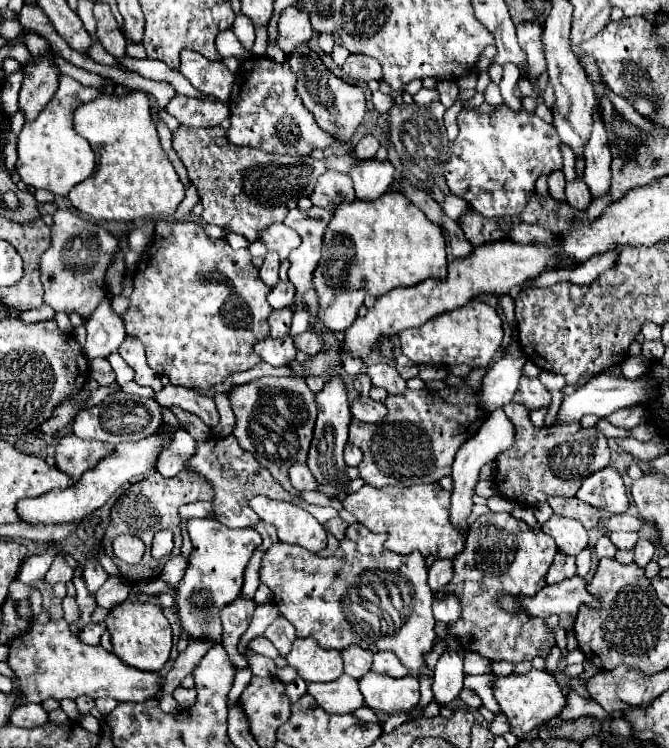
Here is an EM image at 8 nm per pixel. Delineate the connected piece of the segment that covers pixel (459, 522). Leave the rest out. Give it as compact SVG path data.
M496 410L494 414L490 414L490 418L484 420L484 424L480 426L480 430L462 444L462 448L458 450L454 464L452 464L452 478L454 478L454 492L452 492L452 506L450 506L450 520L454 526L458 526L462 532L468 530L468 516L470 516L470 508L472 508L472 494L474 494L474 486L478 482L478 472L486 462L492 462L500 452L508 450L516 440L516 428L510 422L510 418L504 414L504 410Z

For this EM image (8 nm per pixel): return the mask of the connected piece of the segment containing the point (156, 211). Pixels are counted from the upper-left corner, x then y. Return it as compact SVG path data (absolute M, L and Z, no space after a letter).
M134 90L126 98L100 94L100 98L76 108L74 130L92 142L96 152L96 172L76 184L68 194L74 208L96 220L124 222L140 218L172 218L176 214L186 188L160 148L146 92Z

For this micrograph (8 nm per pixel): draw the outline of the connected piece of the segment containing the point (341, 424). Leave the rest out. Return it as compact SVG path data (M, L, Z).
M338 374L330 376L324 390L316 394L316 402L318 402L318 420L314 426L314 440L308 454L308 468L312 470L312 474L316 476L320 484L320 492L324 492L326 496L338 496L338 500L344 500L346 496L344 488L350 478L344 472L346 464L342 458L342 450L344 450L344 444L348 442L348 424L352 420L352 414L350 414L346 382L342 380L342 376Z

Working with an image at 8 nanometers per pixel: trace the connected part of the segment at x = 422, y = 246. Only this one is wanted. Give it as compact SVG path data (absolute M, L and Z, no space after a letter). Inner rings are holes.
M386 192L376 200L354 200L338 206L324 232L322 258L314 270L318 296L316 318L330 330L346 330L366 296L380 298L398 286L416 286L422 280L446 280L446 236L404 194Z

